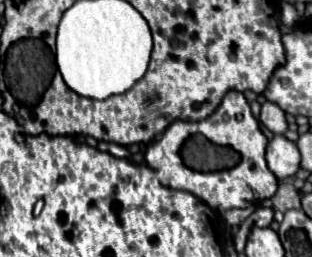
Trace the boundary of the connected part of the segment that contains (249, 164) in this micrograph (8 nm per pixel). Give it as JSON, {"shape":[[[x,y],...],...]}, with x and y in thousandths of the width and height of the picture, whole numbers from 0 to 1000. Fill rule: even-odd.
{"shape":[[[731,358],[712,389],[712,405],[692,420],[692,436],[679,436],[679,451],[667,451],[660,467],[641,475],[603,475],[603,467],[558,467],[532,514],[487,553],[468,576],[468,638],[500,669],[506,700],[519,724],[538,732],[564,732],[564,739],[596,739],[615,747],[628,770],[641,770],[647,786],[660,786],[679,817],[692,825],[724,825],[744,809],[801,809],[801,802],[827,802],[840,778],[872,770],[891,739],[891,693],[872,677],[872,661],[853,638],[853,560],[859,537],[846,521],[846,506],[833,498],[833,475],[814,459],[801,405],[788,397],[776,358]],[[603,521],[654,521],[660,537],[673,537],[686,560],[712,560],[712,568],[744,568],[750,584],[763,584],[776,599],[776,623],[756,654],[737,661],[705,661],[705,669],[635,669],[603,654],[583,630],[577,607],[577,576],[596,545]]]}

